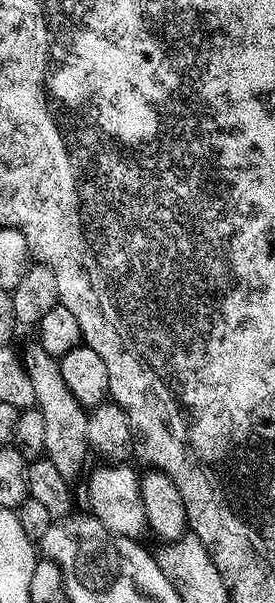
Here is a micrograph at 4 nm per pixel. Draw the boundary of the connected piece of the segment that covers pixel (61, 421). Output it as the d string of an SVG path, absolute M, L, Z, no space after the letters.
M32 343L22 349L22 360L24 369L30 375L30 383L34 383L36 405L42 411L42 420L46 423L44 457L50 463L54 463L62 479L69 483L75 482L75 477L80 472L81 474L85 472L84 464L87 463L88 457L90 458L86 439L89 410L70 395L70 389L62 380L59 360L50 356L39 343Z

